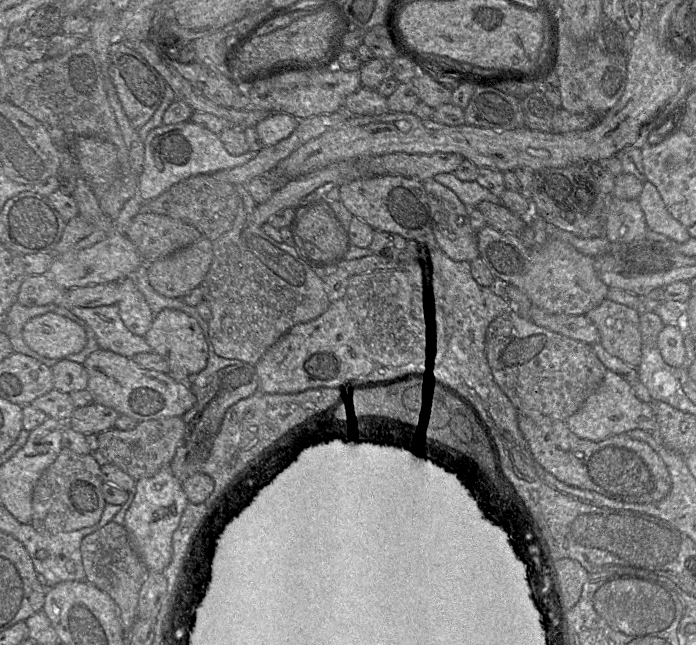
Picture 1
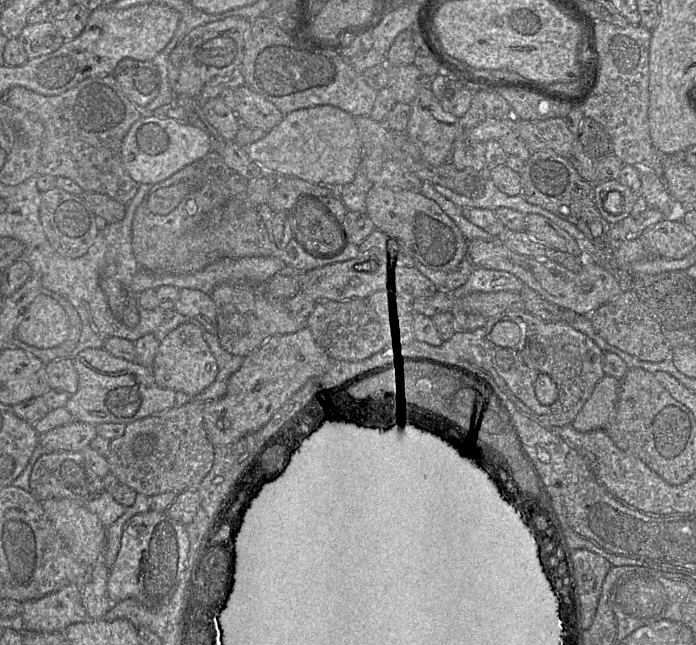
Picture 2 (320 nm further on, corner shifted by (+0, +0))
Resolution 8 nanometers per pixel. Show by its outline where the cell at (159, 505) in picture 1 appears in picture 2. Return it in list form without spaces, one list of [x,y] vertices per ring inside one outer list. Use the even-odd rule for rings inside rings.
[[[165,512],[136,514],[123,526],[121,546],[107,580],[112,603],[133,598],[149,609],[165,606],[173,596],[185,567],[189,551],[186,527]]]

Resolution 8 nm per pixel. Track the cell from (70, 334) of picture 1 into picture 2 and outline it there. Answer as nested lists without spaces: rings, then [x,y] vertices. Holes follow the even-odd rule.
[[[41,292],[19,320],[15,338],[29,346],[46,348],[63,343],[67,333],[66,312],[49,292]]]

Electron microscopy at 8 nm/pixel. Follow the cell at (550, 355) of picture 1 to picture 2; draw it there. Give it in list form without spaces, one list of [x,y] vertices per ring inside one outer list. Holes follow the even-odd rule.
[[[506,311],[488,317],[484,328],[493,366],[509,390],[551,426],[572,424],[596,384],[605,375],[602,366],[603,351],[570,324],[545,321],[527,311]]]

